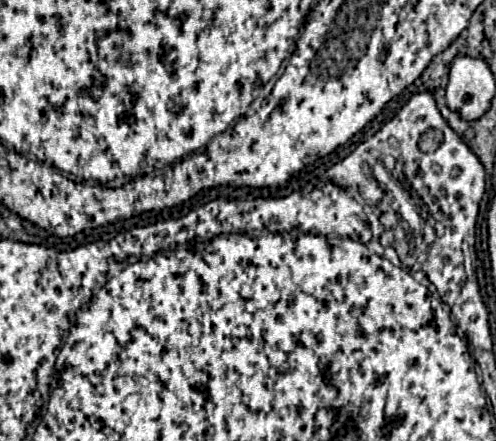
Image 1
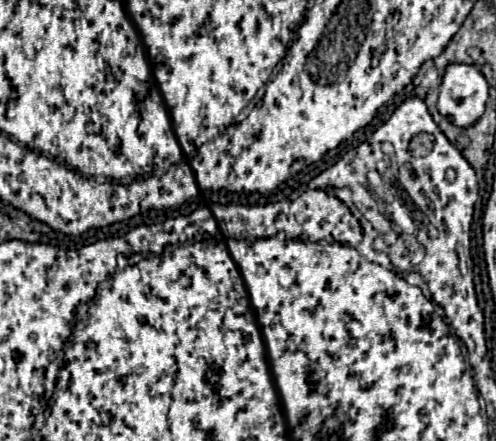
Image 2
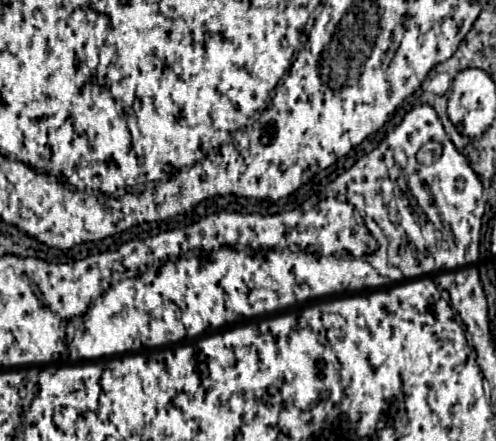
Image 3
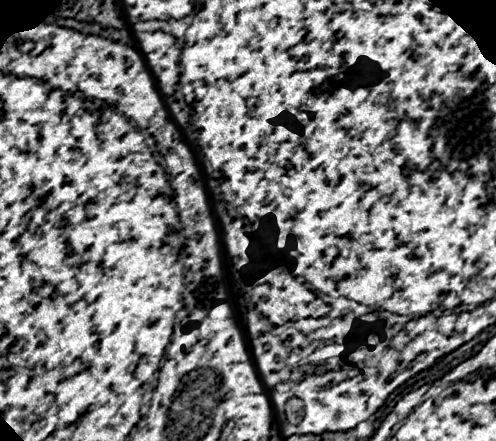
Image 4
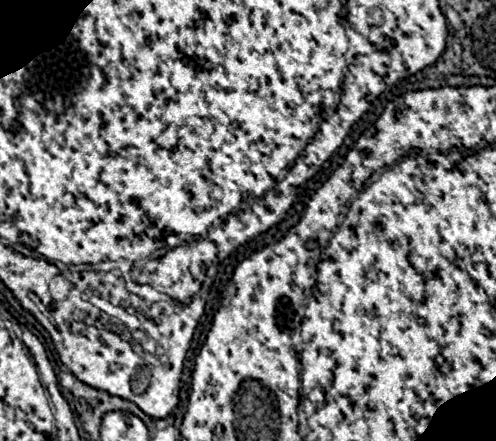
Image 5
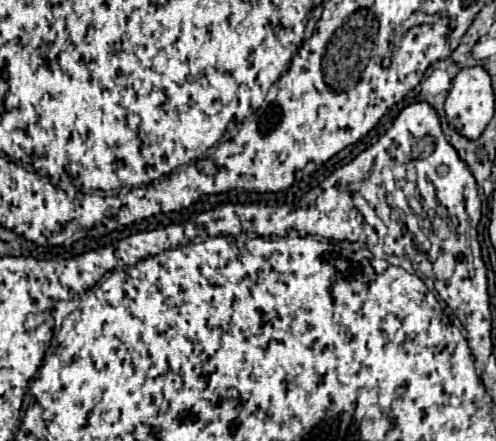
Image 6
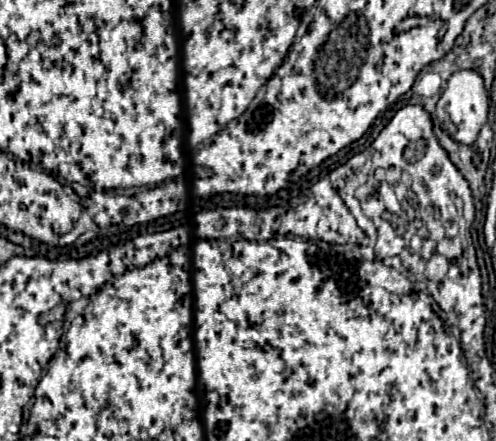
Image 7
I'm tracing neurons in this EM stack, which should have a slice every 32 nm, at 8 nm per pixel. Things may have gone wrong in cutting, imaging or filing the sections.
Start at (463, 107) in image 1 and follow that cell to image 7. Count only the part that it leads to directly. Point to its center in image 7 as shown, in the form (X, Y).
(462, 108)

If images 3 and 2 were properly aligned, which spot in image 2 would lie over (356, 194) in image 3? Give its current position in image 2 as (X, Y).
(344, 187)

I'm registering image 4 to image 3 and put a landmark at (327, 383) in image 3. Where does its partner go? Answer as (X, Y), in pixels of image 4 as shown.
(424, 166)

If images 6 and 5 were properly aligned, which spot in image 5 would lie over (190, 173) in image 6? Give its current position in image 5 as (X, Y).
(323, 229)

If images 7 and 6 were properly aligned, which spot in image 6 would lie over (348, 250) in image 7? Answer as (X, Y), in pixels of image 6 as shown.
(358, 249)

